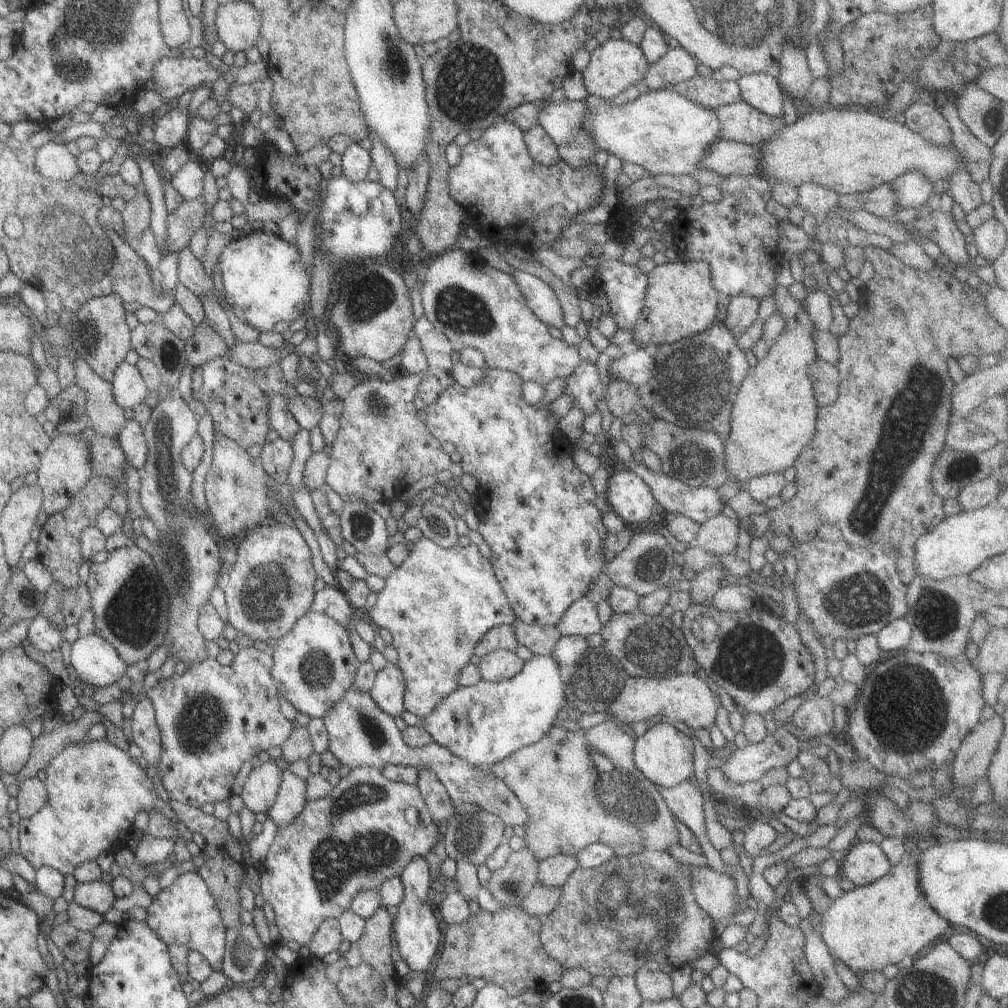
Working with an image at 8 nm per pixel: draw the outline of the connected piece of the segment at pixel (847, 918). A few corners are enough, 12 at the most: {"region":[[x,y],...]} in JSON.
{"region":[[893,864],[834,898],[819,921],[830,957],[883,972],[950,922],[923,900],[917,865]]}

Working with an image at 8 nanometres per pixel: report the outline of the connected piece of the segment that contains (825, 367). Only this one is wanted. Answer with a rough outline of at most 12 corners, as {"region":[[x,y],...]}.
{"region":[[816,358],[807,368],[819,406],[837,398],[836,365]]}

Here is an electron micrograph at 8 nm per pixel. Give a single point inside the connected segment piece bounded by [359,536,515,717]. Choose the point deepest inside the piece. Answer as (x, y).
(438, 602)

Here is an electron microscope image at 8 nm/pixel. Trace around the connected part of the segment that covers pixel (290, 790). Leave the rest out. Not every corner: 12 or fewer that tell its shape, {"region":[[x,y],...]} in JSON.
{"region":[[283,769],[266,817],[285,826],[307,801],[305,781]]}

